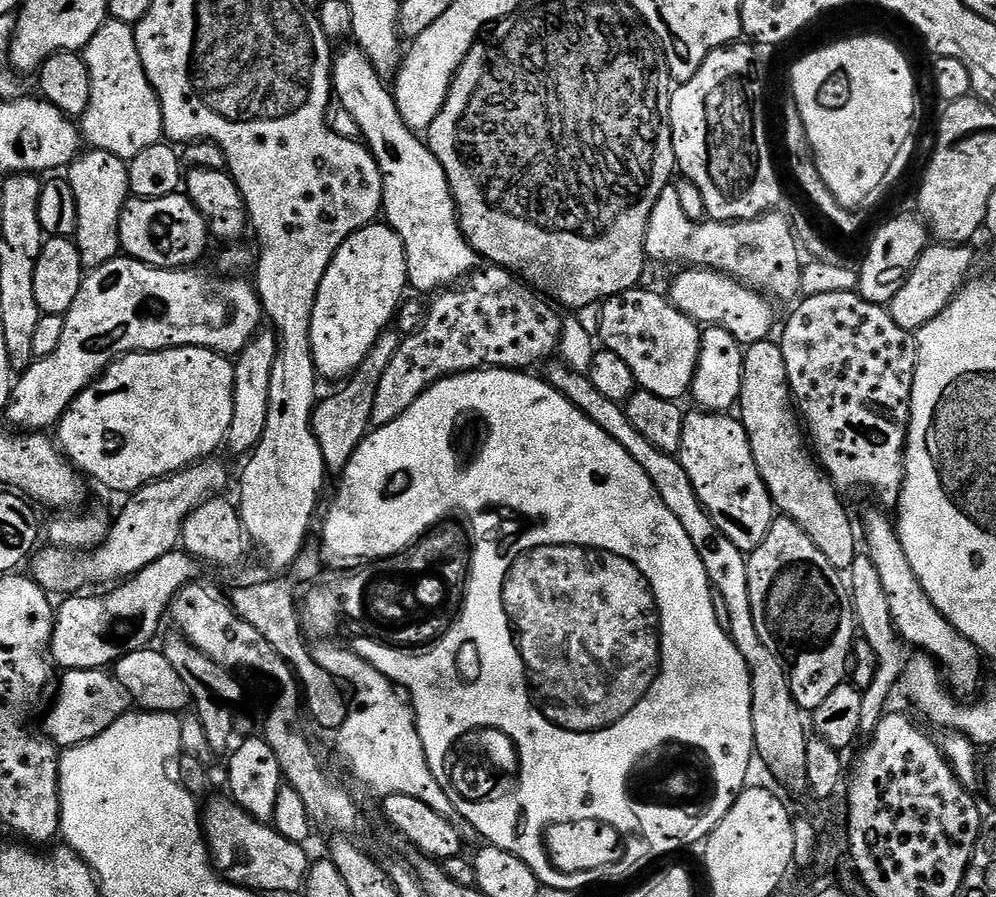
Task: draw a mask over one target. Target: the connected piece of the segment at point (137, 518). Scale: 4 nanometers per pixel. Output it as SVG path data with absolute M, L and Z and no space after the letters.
M205 458L199 464L192 464L172 476L165 476L163 480L155 480L153 484L147 484L145 488L131 493L127 497L128 505L121 510L117 520L115 517L107 538L91 554L81 554L75 550L55 546L41 547L30 560L32 579L37 580L44 587L44 591L49 594L57 594L56 592L76 594L87 589L84 588L87 584L104 584L107 580L120 582L125 578L137 576L143 568L150 566L150 562L158 562L158 558L162 558L162 554L177 551L184 534L184 523L188 515L206 501L219 497L223 493L220 491L228 484L228 468L222 461L216 459Z

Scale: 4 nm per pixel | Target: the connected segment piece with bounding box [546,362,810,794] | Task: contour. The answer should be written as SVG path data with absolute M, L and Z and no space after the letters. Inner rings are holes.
M562 362L549 363L547 368L546 379L548 383L557 388L576 409L590 417L599 428L606 430L606 434L610 434L610 438L614 438L614 442L618 442L618 446L622 446L622 450L626 450L626 454L630 454L634 458L634 462L638 462L638 466L642 466L642 470L646 470L654 490L662 498L666 510L670 510L670 514L674 514L674 518L678 518L678 522L682 522L682 530L686 530L686 538L690 538L690 542L694 542L694 550L698 550L698 558L702 558L702 566L708 575L708 583L712 585L715 592L722 594L722 599L726 601L726 611L730 614L728 634L731 636L734 646L738 646L742 658L746 658L746 666L750 670L755 755L758 757L759 763L761 760L772 771L773 778L782 787L789 788L792 792L807 793L806 746L810 736L806 731L806 716L794 702L790 682L788 681L788 673L784 671L784 665L772 653L770 646L766 646L766 642L762 642L762 637L758 634L758 626L754 626L754 614L750 606L748 556L742 550L738 550L738 546L734 546L734 542L730 542L730 538L726 538L726 534L722 534L722 530L718 530L718 526L714 526L714 518L710 518L710 514L702 506L702 502L690 482L690 474L686 474L679 458L671 452L658 450L658 446L653 446L643 434L638 434L638 430L634 430L634 422L630 422L627 411L617 401L605 398L599 390L594 390L594 386L588 380L587 375L568 368Z

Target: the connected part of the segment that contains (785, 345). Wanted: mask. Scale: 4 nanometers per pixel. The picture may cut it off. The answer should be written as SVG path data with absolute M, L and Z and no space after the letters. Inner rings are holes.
M855 290L820 292L806 297L789 314L778 343L782 358L786 358L795 407L802 413L814 455L828 479L840 490L873 488L882 503L899 505L900 487L904 484L904 447L908 445L908 407L916 369L913 333L902 330L885 305L866 302Z

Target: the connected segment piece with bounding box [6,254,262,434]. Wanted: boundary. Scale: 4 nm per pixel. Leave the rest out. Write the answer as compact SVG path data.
M123 254L116 256L110 262L106 262L102 266L91 269L85 275L83 282L78 290L78 298L74 298L74 306L70 306L70 310L64 313L64 325L62 326L62 338L58 341L58 350L54 350L54 354L50 354L41 360L33 359L32 364L26 371L19 373L18 379L13 383L12 393L8 399L8 407L6 409L7 423L16 430L27 430L32 434L40 434L51 426L59 425L60 418L64 411L72 405L78 398L78 394L82 390L86 390L91 386L98 377L108 369L113 362L119 360L121 356L129 356L131 352L161 352L167 348L209 348L215 352L221 352L226 357L232 358L244 349L244 347L252 341L252 337L262 328L262 309L260 307L260 297L256 295L256 289L251 283L248 284L244 278L221 278L216 276L203 276L202 273L196 272L200 270L177 270L175 268L155 268L149 264L143 264L132 259L131 256Z

